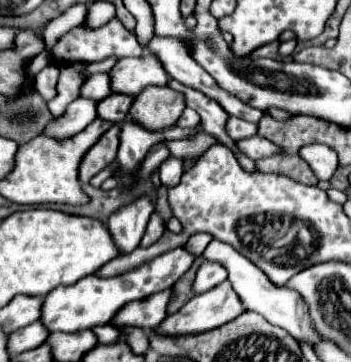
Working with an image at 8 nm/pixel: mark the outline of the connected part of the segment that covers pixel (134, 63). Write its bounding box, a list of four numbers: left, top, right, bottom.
[109,54,169,96]

